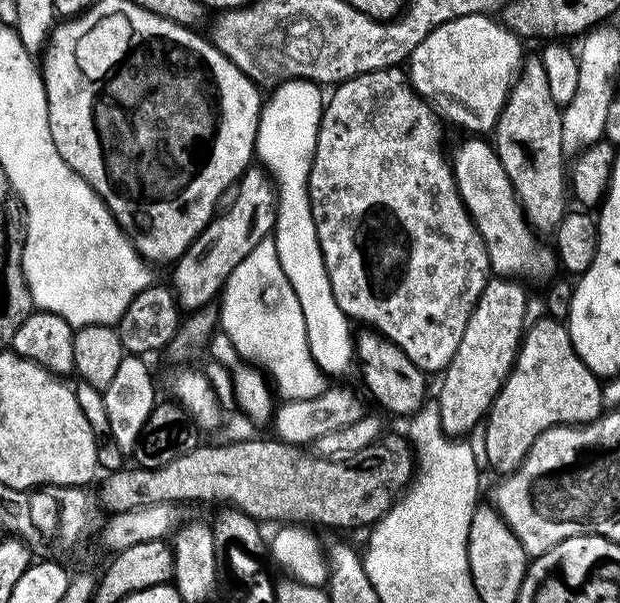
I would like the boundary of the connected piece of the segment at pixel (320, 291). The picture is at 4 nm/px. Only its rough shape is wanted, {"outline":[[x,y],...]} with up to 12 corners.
{"outline":[[317,82],[262,104],[254,154],[277,194],[273,232],[312,359],[353,365],[309,195],[324,113]]}

